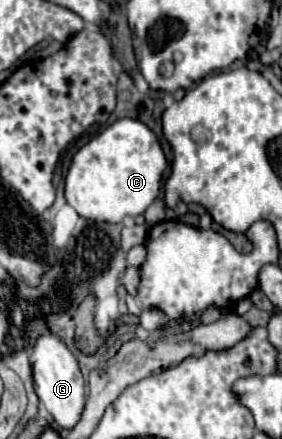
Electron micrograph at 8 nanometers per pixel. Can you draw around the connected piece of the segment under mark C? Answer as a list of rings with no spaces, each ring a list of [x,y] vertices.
[[[120,118],[76,150],[64,178],[64,198],[86,220],[122,222],[124,216],[144,214],[156,200],[164,170],[166,158],[154,132],[140,120]]]

